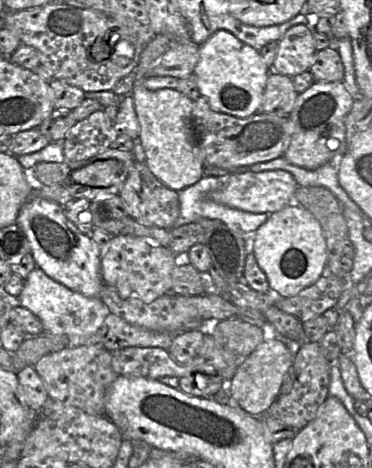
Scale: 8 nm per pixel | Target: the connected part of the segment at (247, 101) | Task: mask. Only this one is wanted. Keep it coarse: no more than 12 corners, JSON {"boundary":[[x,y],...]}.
{"boundary":[[218,30],[193,74],[222,113],[258,113],[273,69],[258,50]]}

